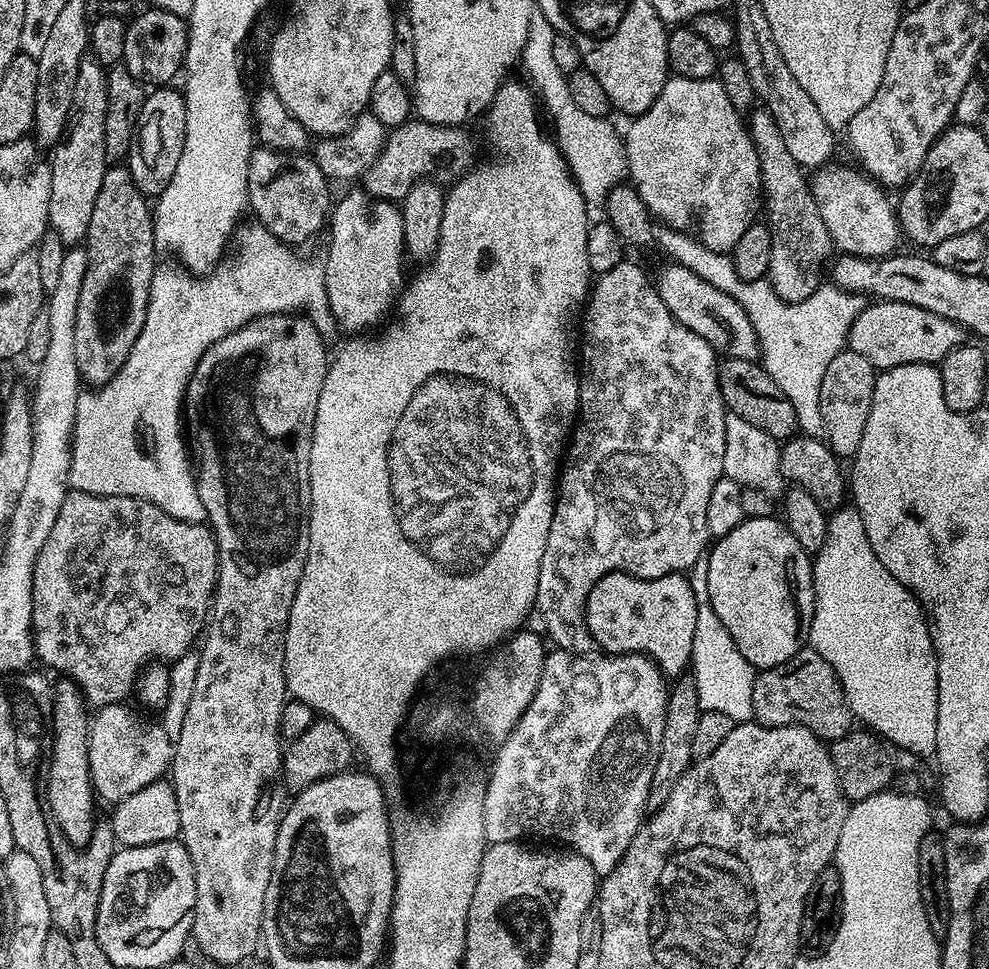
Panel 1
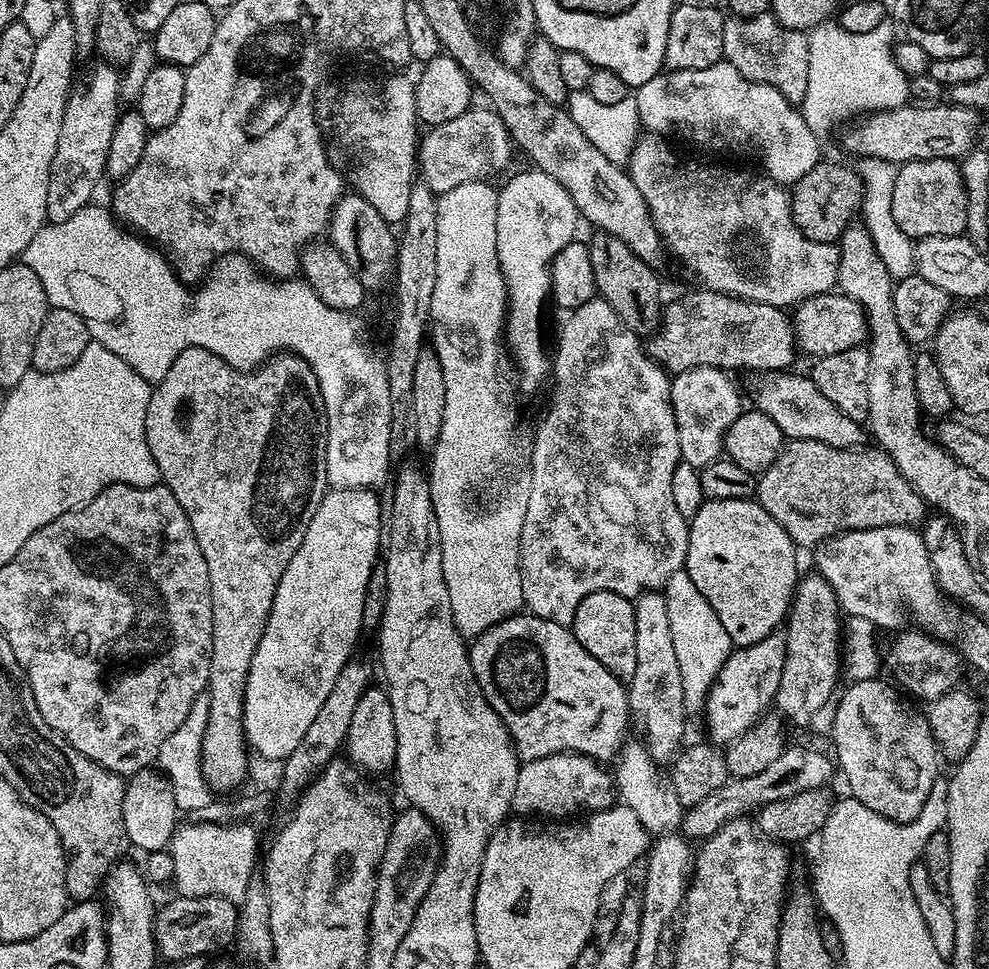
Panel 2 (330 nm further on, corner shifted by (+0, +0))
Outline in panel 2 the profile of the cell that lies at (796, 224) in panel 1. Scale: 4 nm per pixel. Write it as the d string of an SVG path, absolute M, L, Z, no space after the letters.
M771 14L732 16L722 30L722 50L723 59L734 66L742 78L774 86L782 98L797 106L803 105L810 70L808 38L805 33L782 26Z

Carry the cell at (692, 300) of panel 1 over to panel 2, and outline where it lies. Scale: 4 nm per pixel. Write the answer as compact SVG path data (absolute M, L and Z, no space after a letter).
M768 374L760 378L756 384L754 404L755 411L766 414L766 418L774 418L774 423L785 438L813 440L835 448L854 448L865 443L866 432L861 421L846 418L846 414L842 414L834 402L828 401L807 375L788 375L792 374Z

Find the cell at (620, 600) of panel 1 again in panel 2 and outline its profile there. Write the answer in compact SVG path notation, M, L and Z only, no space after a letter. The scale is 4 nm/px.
M595 592L586 594L582 602L578 602L578 610L574 614L571 622L571 630L576 635L576 640L610 674L620 677L621 681L627 682L634 674L634 610L632 609L633 601L622 594L613 592Z

